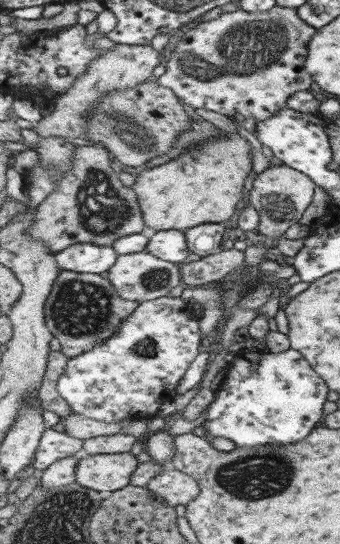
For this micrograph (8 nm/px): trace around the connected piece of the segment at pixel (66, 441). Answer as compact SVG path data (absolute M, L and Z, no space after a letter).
M49 428L42 435L33 467L44 472L63 458L84 453L83 449L84 440L72 437L64 431L58 432Z

